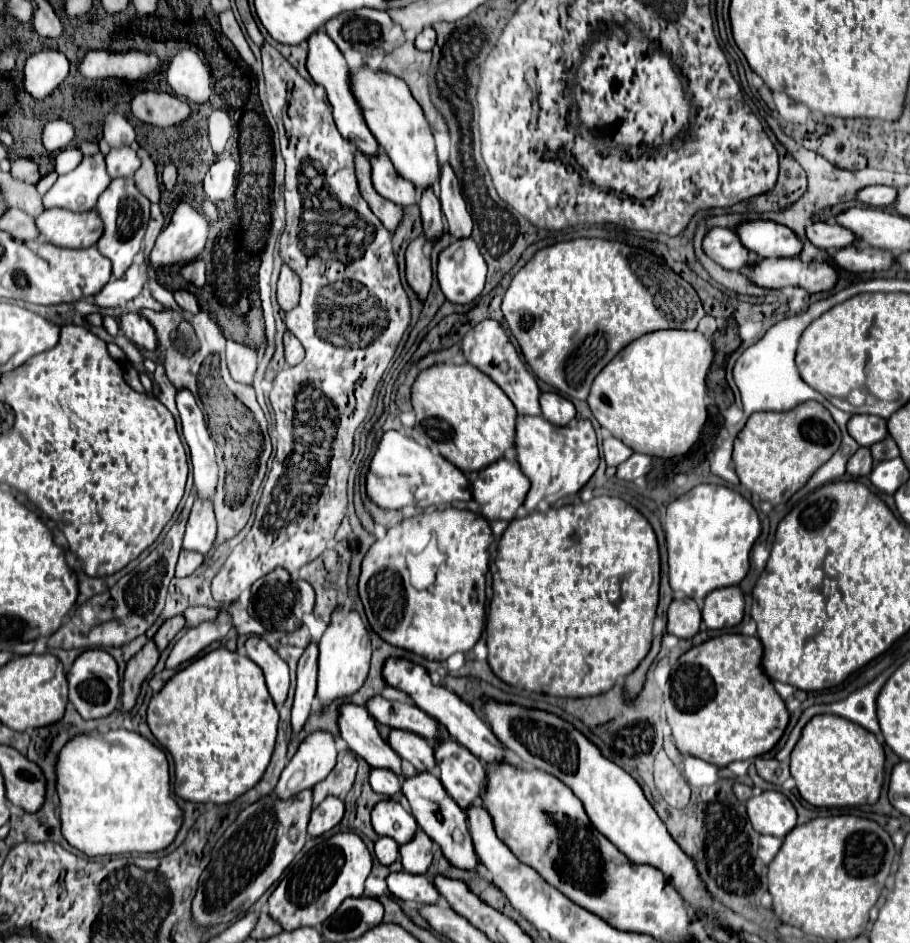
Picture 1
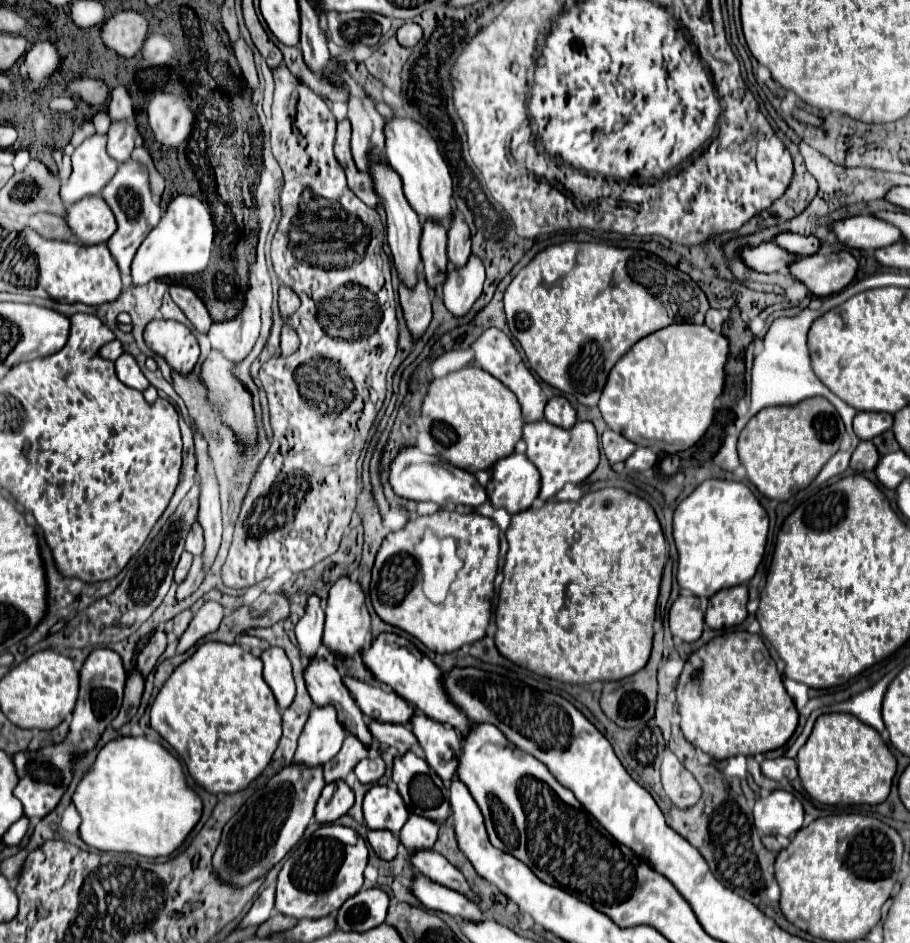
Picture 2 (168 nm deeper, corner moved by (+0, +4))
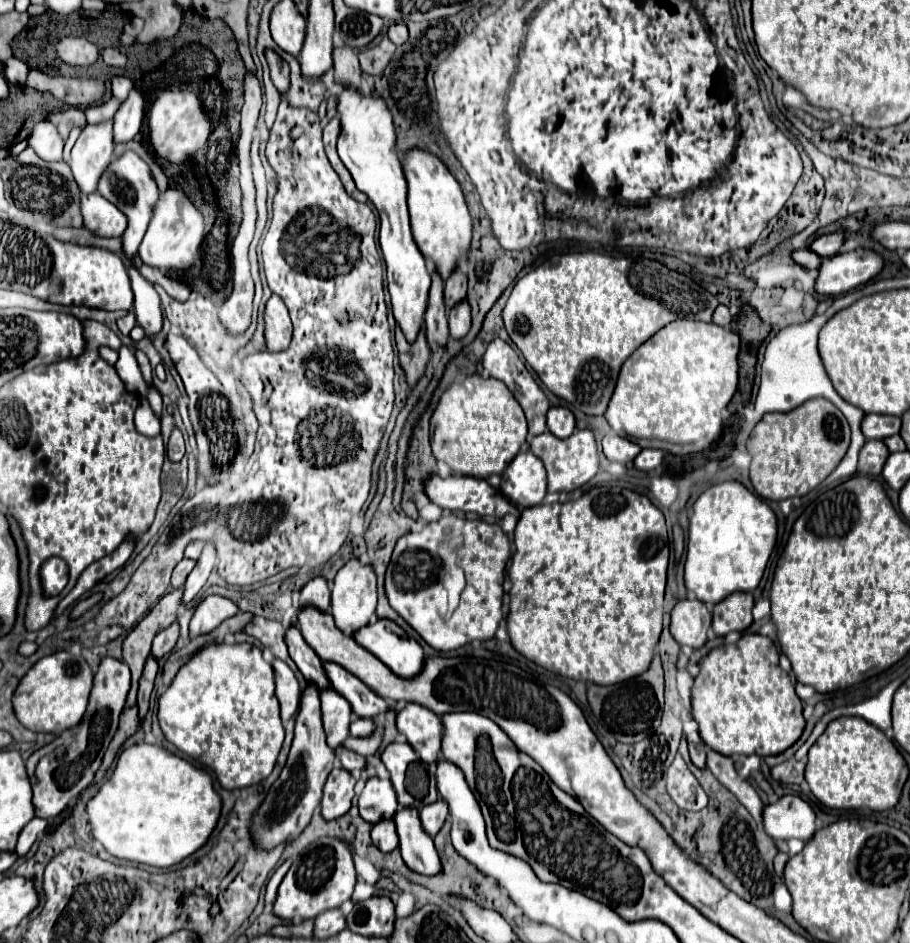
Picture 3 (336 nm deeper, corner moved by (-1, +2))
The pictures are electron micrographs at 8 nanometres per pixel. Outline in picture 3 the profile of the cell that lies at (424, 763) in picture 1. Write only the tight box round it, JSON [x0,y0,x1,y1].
[351,718,375,738]

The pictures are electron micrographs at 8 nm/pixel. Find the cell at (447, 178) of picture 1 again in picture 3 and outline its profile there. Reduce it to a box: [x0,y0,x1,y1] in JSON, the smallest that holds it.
[445,268,467,308]

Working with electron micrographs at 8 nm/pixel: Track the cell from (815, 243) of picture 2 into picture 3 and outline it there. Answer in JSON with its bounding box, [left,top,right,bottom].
[809,234,843,258]

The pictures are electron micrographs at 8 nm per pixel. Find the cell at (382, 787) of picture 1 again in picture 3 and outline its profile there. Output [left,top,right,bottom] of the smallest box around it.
[335,746,367,774]

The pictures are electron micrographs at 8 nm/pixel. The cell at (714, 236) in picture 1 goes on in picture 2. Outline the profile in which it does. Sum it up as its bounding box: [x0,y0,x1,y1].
[742,244,796,272]

